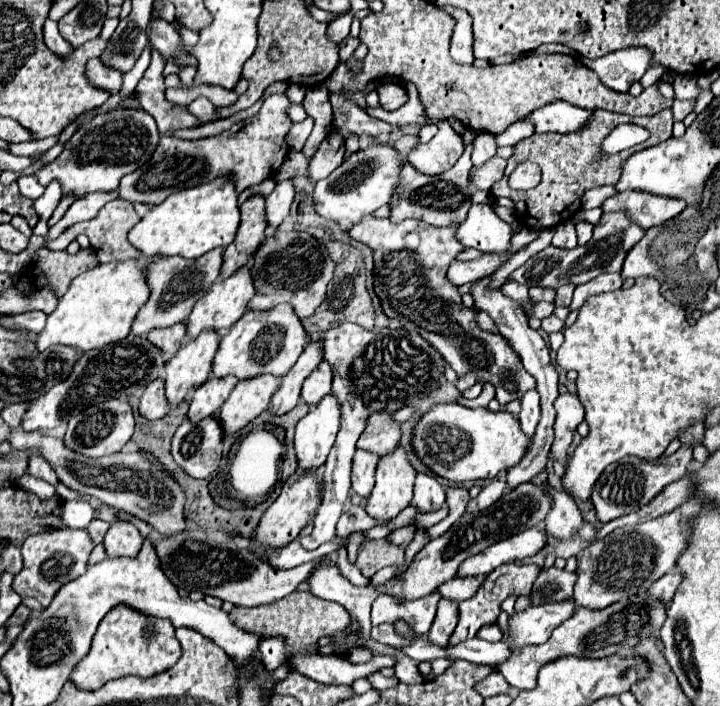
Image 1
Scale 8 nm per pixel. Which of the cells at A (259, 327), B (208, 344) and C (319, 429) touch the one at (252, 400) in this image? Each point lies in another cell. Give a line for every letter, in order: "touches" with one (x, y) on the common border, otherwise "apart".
A: touches (261, 375)
B: apart
C: apart

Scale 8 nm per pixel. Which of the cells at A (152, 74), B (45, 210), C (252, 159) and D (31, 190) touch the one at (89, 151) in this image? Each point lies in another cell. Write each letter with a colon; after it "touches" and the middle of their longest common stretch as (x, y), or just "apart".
A: touches (152, 117)
B: touches (58, 183)
C: touches (141, 165)
D: touches (38, 180)

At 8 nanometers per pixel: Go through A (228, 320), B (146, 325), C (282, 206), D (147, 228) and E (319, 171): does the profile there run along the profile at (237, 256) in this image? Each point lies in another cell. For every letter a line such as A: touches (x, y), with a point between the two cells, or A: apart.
A: touches (233, 272)
B: touches (222, 263)
C: touches (264, 212)
D: touches (237, 229)
E: apart

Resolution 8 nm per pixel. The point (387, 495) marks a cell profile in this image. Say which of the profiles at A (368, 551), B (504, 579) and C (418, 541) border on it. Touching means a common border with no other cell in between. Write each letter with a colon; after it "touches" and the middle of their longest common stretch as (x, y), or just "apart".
A: apart
B: apart
C: apart

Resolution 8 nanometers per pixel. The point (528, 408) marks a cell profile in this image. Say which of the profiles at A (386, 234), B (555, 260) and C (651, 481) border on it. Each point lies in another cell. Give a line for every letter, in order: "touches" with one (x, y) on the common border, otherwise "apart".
A: touches (528, 391)
B: apart
C: apart

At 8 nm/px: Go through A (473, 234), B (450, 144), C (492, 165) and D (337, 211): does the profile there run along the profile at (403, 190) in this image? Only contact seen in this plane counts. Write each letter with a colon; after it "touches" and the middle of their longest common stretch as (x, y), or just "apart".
A: touches (466, 216)
B: touches (432, 174)
C: touches (468, 178)
D: touches (397, 183)

